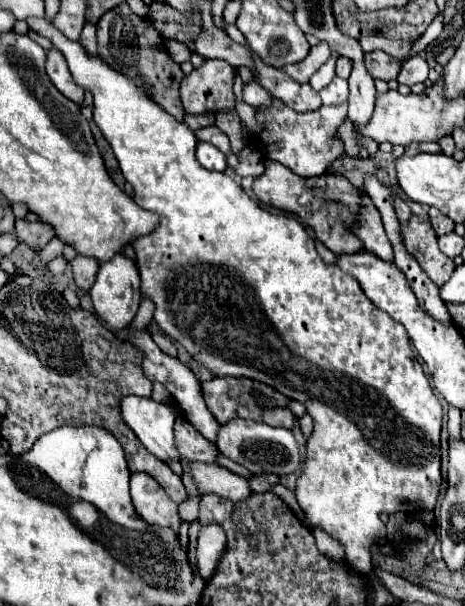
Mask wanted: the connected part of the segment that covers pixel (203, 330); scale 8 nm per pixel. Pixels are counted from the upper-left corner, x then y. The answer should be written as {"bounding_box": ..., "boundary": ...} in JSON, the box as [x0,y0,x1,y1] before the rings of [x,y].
{"bounding_box":[27,19,443,573],"boundary":[[[27,19],[29,27],[33,31],[37,31],[39,35],[47,37],[53,47],[57,47],[67,63],[69,63],[69,71],[75,79],[77,85],[81,85],[83,89],[89,89],[93,93],[93,119],[97,123],[97,127],[103,131],[105,139],[109,141],[119,167],[123,171],[123,177],[133,185],[135,189],[135,203],[147,211],[155,211],[161,217],[159,227],[143,237],[141,241],[133,241],[133,249],[137,253],[137,267],[139,267],[139,275],[141,275],[141,291],[153,299],[153,303],[157,305],[155,309],[155,321],[159,323],[159,327],[173,337],[175,341],[179,341],[193,359],[197,359],[199,363],[203,363],[207,369],[211,369],[217,377],[249,377],[249,379],[257,379],[261,383],[271,385],[273,389],[277,389],[279,393],[283,393],[289,399],[295,399],[299,403],[303,403],[307,407],[307,413],[313,419],[313,433],[307,439],[307,457],[303,463],[303,471],[297,477],[297,489],[295,489],[295,497],[307,517],[307,521],[313,527],[321,527],[323,531],[327,531],[331,537],[339,539],[345,545],[345,561],[359,573],[371,573],[371,547],[375,545],[377,539],[385,537],[385,525],[379,519],[379,513],[395,513],[395,511],[405,511],[405,513],[417,513],[417,511],[433,511],[435,503],[437,503],[437,495],[441,489],[441,445],[439,445],[439,433],[441,433],[441,417],[443,417],[443,409],[439,399],[435,397],[429,381],[421,363],[417,361],[417,357],[411,351],[409,345],[409,335],[405,331],[405,327],[397,321],[391,321],[391,317],[377,309],[363,293],[363,289],[359,287],[357,279],[343,273],[337,265],[327,265],[323,263],[323,259],[319,257],[319,253],[315,251],[315,243],[311,239],[311,235],[305,231],[305,227],[287,215],[273,215],[269,211],[265,211],[259,203],[255,203],[253,199],[249,199],[249,195],[243,193],[243,189],[229,177],[223,173],[213,173],[207,171],[205,167],[199,165],[199,161],[195,159],[195,147],[197,147],[197,139],[195,133],[185,125],[175,121],[173,117],[169,117],[169,113],[165,113],[161,107],[157,107],[145,93],[143,89],[137,89],[137,85],[127,79],[125,75],[113,71],[109,65],[105,65],[99,57],[91,57],[83,45],[79,41],[69,41],[65,39],[65,35],[61,35],[53,23],[49,19]]]}

